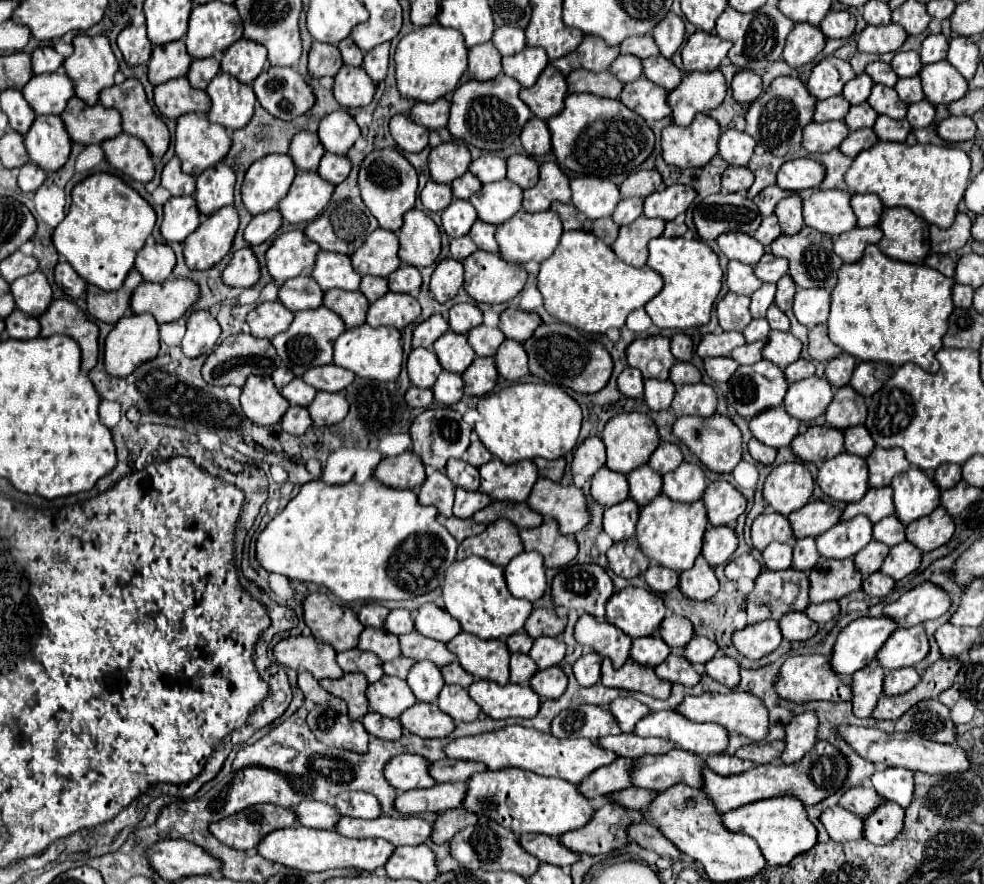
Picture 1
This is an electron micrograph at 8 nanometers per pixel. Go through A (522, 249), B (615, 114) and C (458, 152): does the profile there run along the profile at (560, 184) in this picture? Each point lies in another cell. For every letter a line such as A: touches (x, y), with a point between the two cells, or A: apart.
A: touches (535, 212)
B: touches (560, 165)
C: apart

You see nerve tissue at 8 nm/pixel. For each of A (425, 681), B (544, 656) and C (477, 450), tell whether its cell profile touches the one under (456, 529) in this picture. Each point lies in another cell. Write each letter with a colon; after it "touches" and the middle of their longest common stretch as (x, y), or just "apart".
A: apart
B: apart
C: apart

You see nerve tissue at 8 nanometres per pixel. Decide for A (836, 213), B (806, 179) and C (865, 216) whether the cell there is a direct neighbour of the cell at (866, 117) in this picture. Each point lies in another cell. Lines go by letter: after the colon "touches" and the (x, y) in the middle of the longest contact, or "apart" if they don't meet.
A: apart
B: apart
C: apart

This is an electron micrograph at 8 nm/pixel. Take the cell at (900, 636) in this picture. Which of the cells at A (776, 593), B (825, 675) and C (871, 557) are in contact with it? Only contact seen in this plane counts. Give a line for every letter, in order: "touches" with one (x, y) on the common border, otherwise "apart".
A: apart
B: apart
C: apart

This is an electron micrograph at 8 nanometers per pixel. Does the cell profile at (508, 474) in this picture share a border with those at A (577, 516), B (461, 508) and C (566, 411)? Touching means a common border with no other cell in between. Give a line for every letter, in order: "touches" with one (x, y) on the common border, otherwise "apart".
A: touches (532, 488)
B: touches (486, 494)
C: touches (512, 462)

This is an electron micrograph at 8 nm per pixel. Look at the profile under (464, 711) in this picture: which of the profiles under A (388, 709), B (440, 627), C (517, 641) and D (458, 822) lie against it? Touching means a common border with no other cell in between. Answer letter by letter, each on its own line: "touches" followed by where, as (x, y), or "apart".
A: apart
B: apart
C: apart
D: apart

